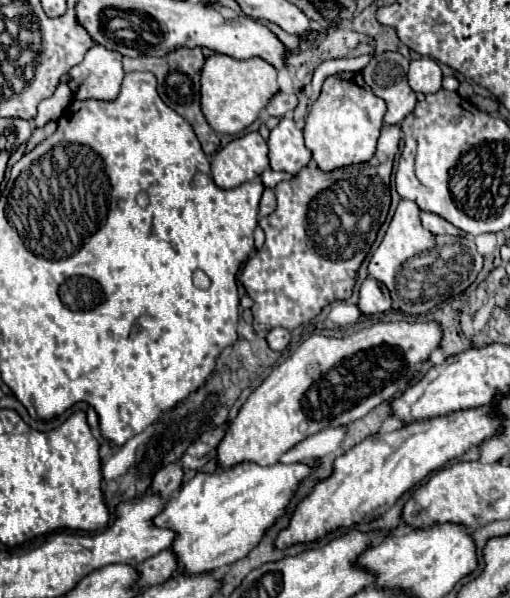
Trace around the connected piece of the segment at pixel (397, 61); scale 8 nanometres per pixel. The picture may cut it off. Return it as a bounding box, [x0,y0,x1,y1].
[362,52,416,124]

